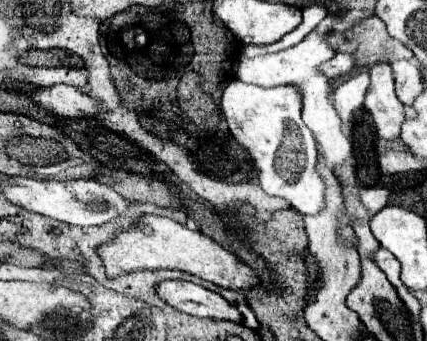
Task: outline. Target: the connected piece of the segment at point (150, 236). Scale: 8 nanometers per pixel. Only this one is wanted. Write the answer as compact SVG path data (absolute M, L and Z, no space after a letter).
M145 217L139 227L131 227L129 231L119 233L113 243L99 247L99 257L103 259L109 277L119 277L141 269L177 269L233 291L247 291L261 283L259 275L235 253L227 251L223 245L203 235L201 231L191 231L167 217Z

